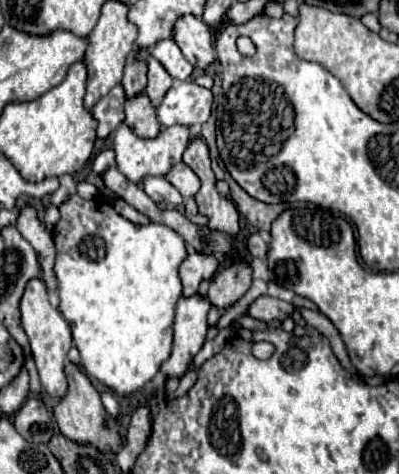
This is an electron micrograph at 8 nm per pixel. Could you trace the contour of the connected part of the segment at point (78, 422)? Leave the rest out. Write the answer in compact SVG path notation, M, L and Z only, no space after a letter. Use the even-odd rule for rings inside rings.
M72 363L66 365L66 379L68 379L68 393L54 407L54 417L60 427L60 433L78 445L94 445L100 453L118 453L122 443L120 433L106 425L106 409L102 405L100 393L92 387L90 379Z

